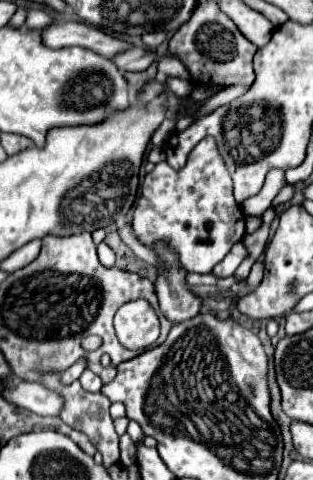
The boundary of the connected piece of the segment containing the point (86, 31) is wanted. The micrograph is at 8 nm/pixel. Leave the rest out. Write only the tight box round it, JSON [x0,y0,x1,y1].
[40,22,130,58]

